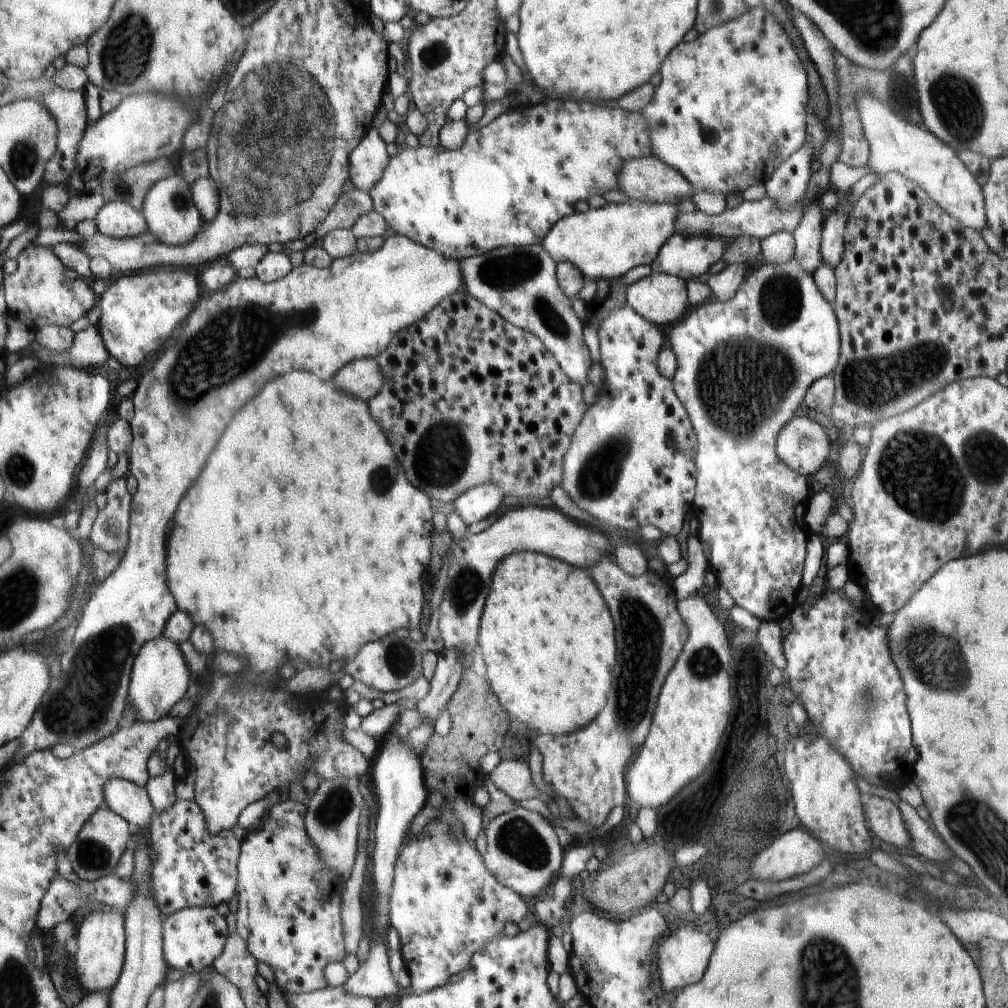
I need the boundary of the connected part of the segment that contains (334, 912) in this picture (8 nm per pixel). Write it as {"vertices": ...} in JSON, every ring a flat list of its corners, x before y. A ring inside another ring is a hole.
{"vertices":[[281,796,273,800,264,823,241,841,237,860,238,909,236,931,247,943,257,962,265,962,275,976,275,984,284,995,298,995,332,987,328,982,328,966,348,962,342,926,342,894,345,882,328,867,305,826,307,805]]}

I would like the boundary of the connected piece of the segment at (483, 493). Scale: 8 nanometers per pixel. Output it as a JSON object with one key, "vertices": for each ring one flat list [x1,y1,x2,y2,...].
{"vertices":[[478,485,467,490,458,500,454,501,455,512,468,527,476,524,498,510,502,504,503,494,497,485]]}

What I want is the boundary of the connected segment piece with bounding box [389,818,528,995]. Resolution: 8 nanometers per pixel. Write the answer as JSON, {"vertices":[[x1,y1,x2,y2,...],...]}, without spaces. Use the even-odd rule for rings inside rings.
{"vertices":[[444,818,426,824,420,834,412,834,411,830,407,838,395,864,389,913,391,926,400,936,404,966,410,973,408,991,421,995,448,985,450,976,468,969,473,955,493,939,498,939,506,922,518,924,526,918,528,908,516,891,504,886,492,874,468,838,452,834,452,828]]}

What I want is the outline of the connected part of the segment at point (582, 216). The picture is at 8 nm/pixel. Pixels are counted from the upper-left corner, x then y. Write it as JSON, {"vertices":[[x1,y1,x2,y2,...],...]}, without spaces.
{"vertices":[[633,199,625,204,608,203,604,208,590,208,585,213,574,211,552,226,541,245,557,264,561,261,571,262,578,270,582,271,587,281,594,282,598,279,614,281,620,279,635,266,652,264,652,261,658,256,660,248,675,232,678,204,652,204]]}

